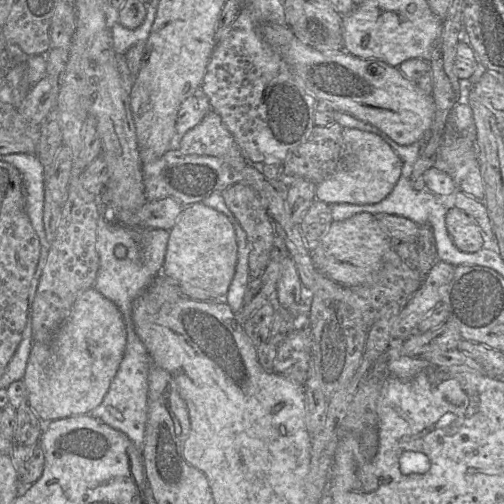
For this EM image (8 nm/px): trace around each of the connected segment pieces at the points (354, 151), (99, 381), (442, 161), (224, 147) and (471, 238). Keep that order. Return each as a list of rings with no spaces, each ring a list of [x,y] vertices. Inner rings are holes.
[[[354,128],[342,131],[343,153],[338,169],[316,184],[316,200],[326,204],[347,203],[370,205],[381,202],[398,182],[402,161],[393,149],[378,135]]]
[[[96,289],[84,291],[74,302],[71,311],[57,330],[51,344],[33,341],[22,378],[27,389],[27,403],[44,422],[89,414],[105,397],[117,373],[126,346],[126,328],[117,306]]]
[[[472,125],[466,131],[461,135],[454,135],[451,144],[443,144],[434,163],[435,168],[450,175],[457,185],[479,165],[474,151],[476,126]]]
[[[211,109],[202,121],[185,133],[178,142],[178,149],[186,155],[216,157],[235,170],[250,164],[242,155],[233,136],[222,123],[218,113]]]
[[[456,207],[446,213],[446,228],[453,244],[462,252],[475,253],[484,247],[484,237],[475,219]]]

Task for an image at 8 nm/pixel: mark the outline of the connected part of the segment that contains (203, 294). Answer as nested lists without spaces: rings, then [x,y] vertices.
[[[202,202],[184,207],[169,230],[162,275],[182,285],[194,300],[224,301],[235,274],[236,263],[236,236],[229,219]]]

